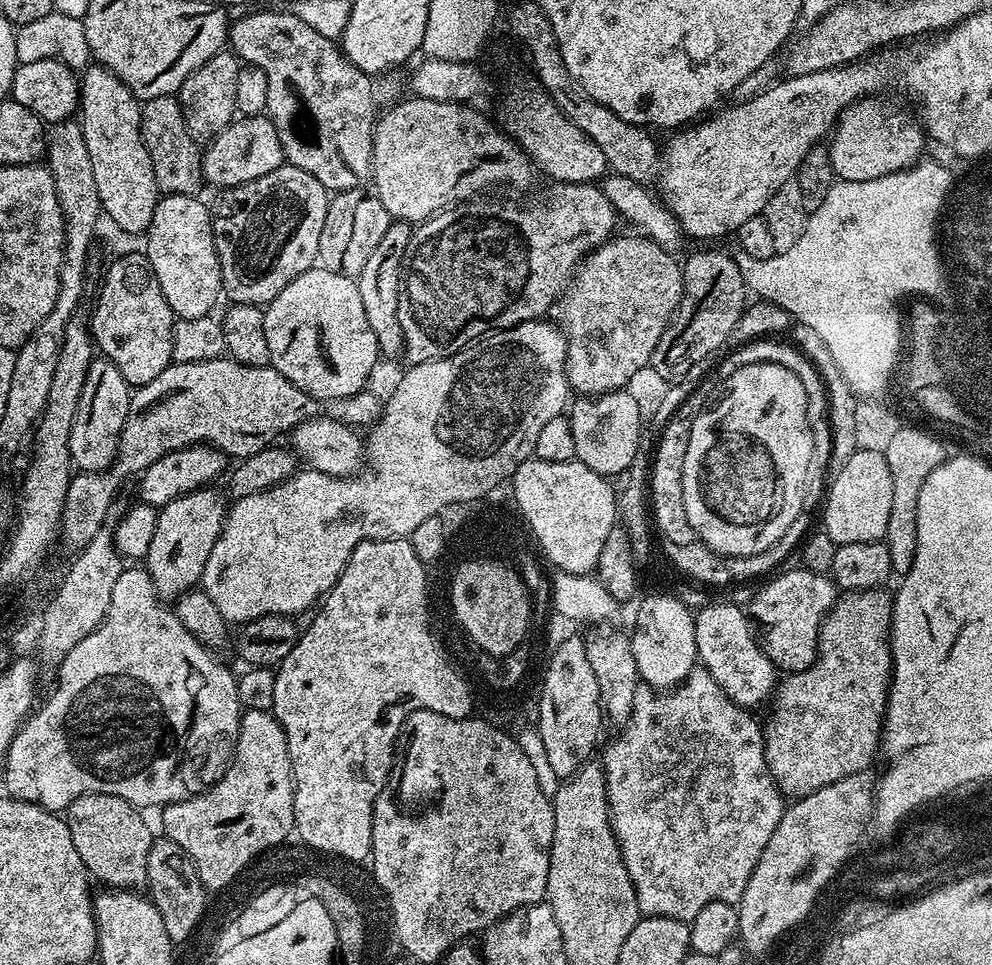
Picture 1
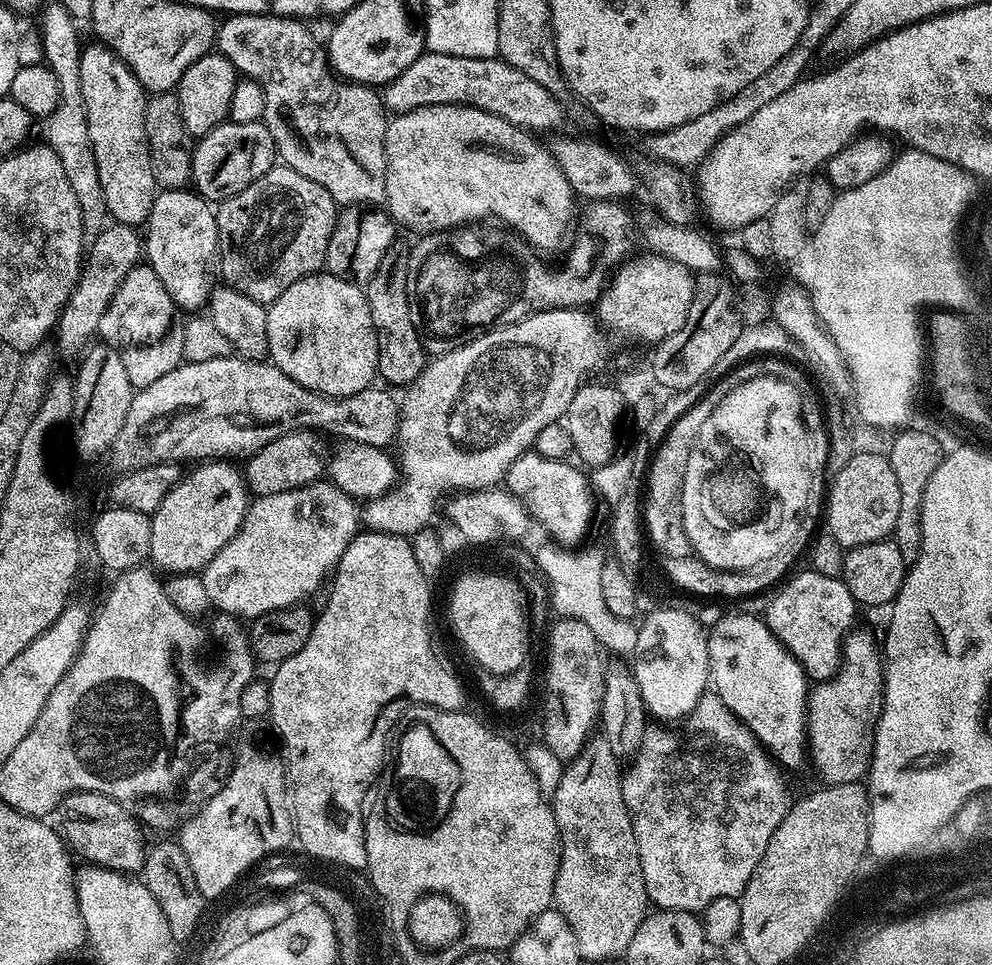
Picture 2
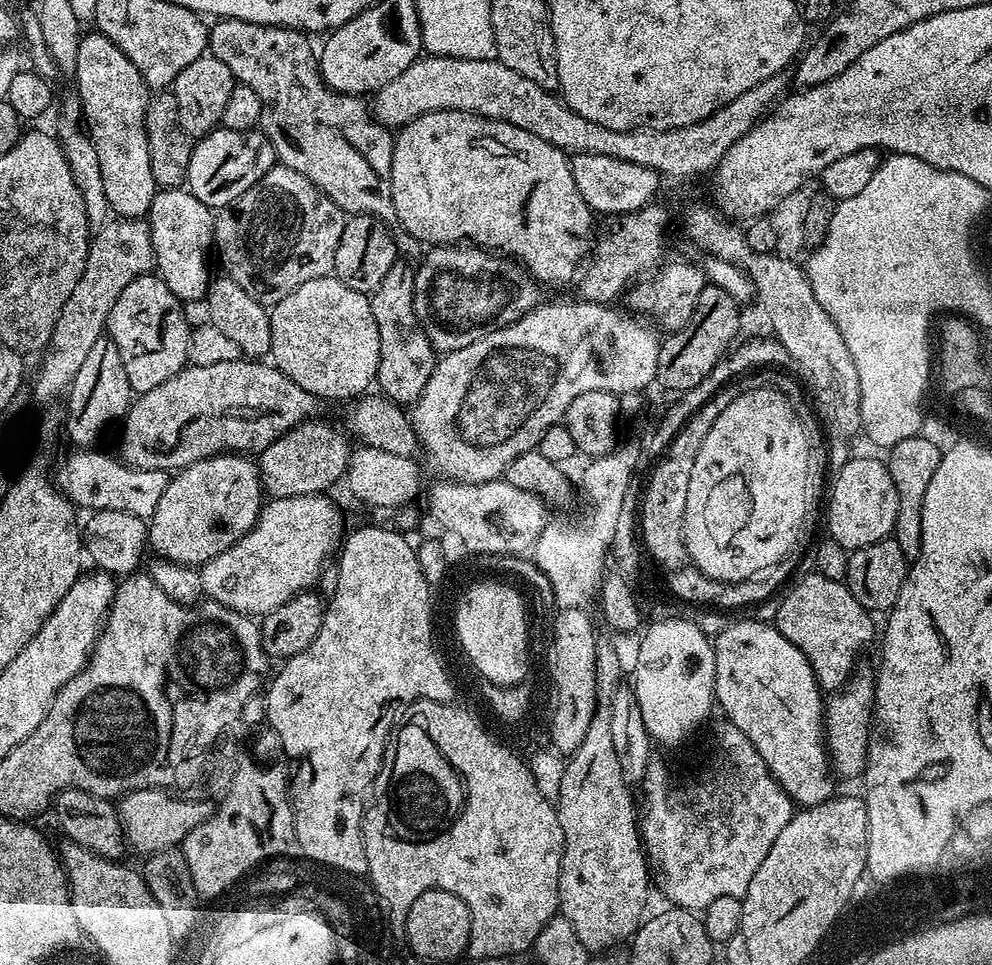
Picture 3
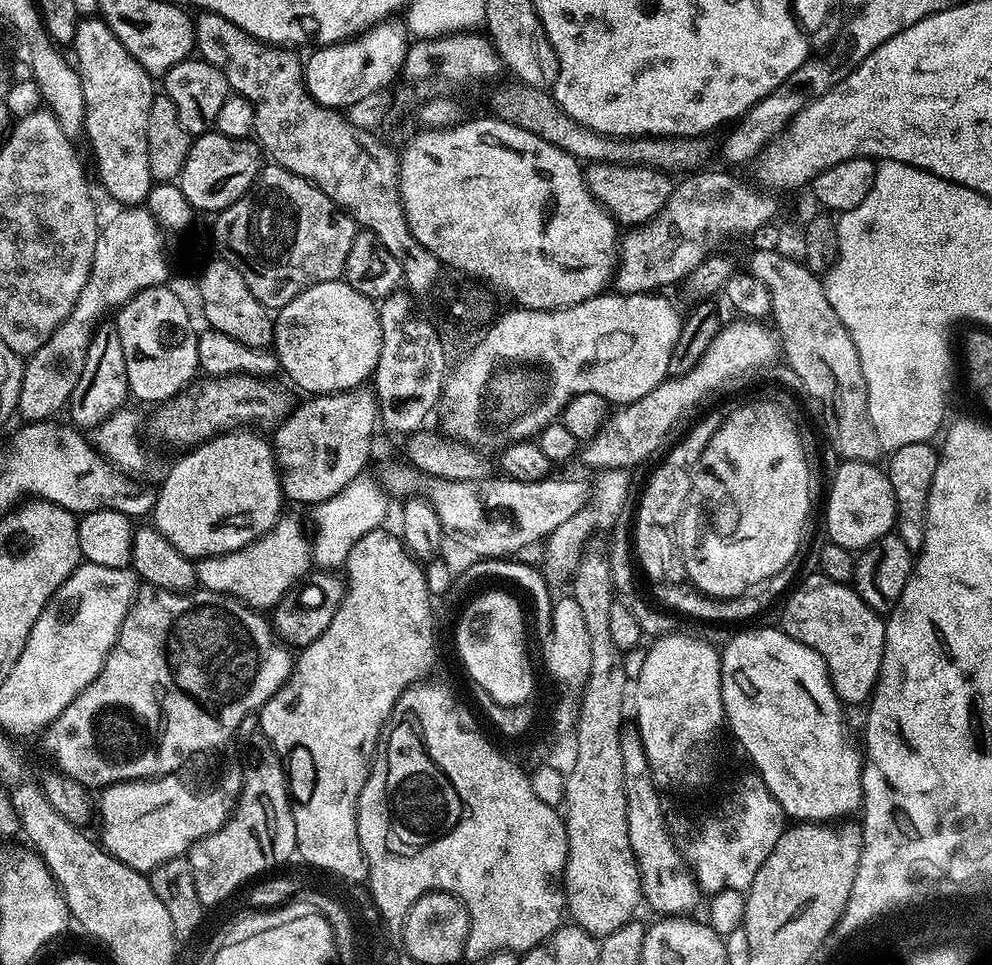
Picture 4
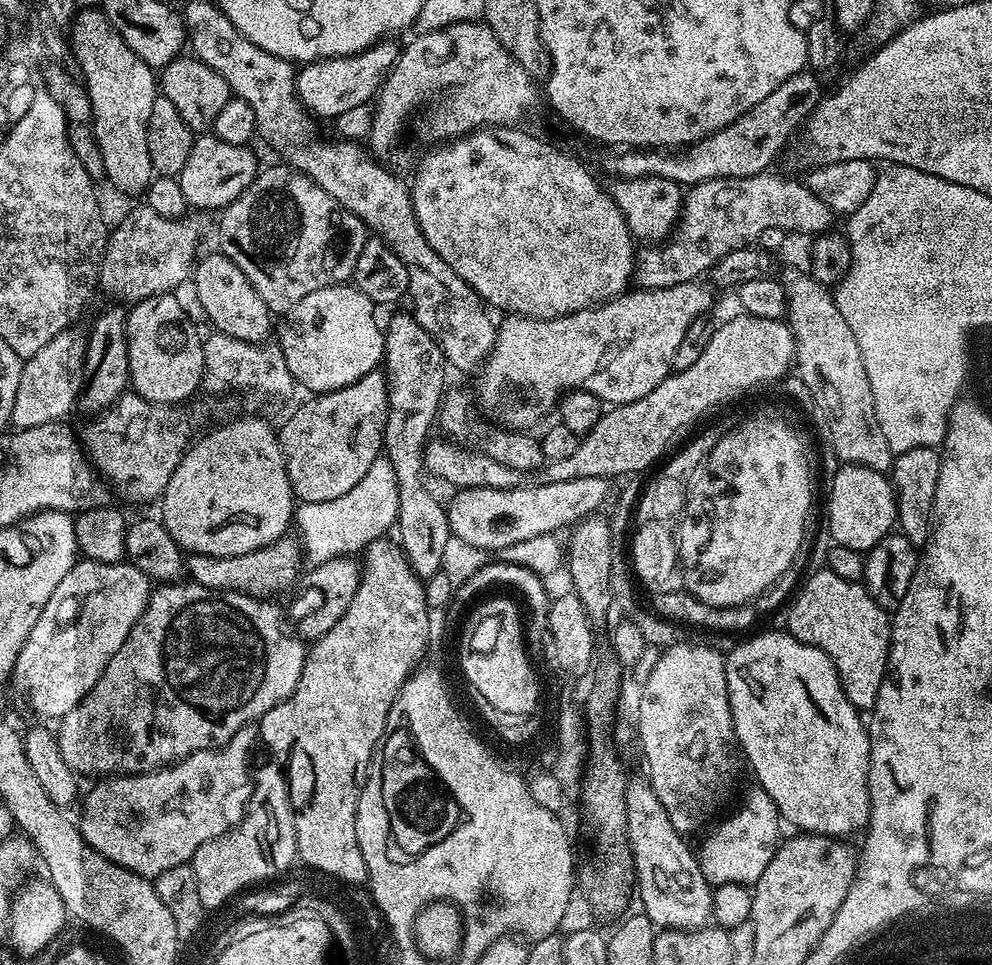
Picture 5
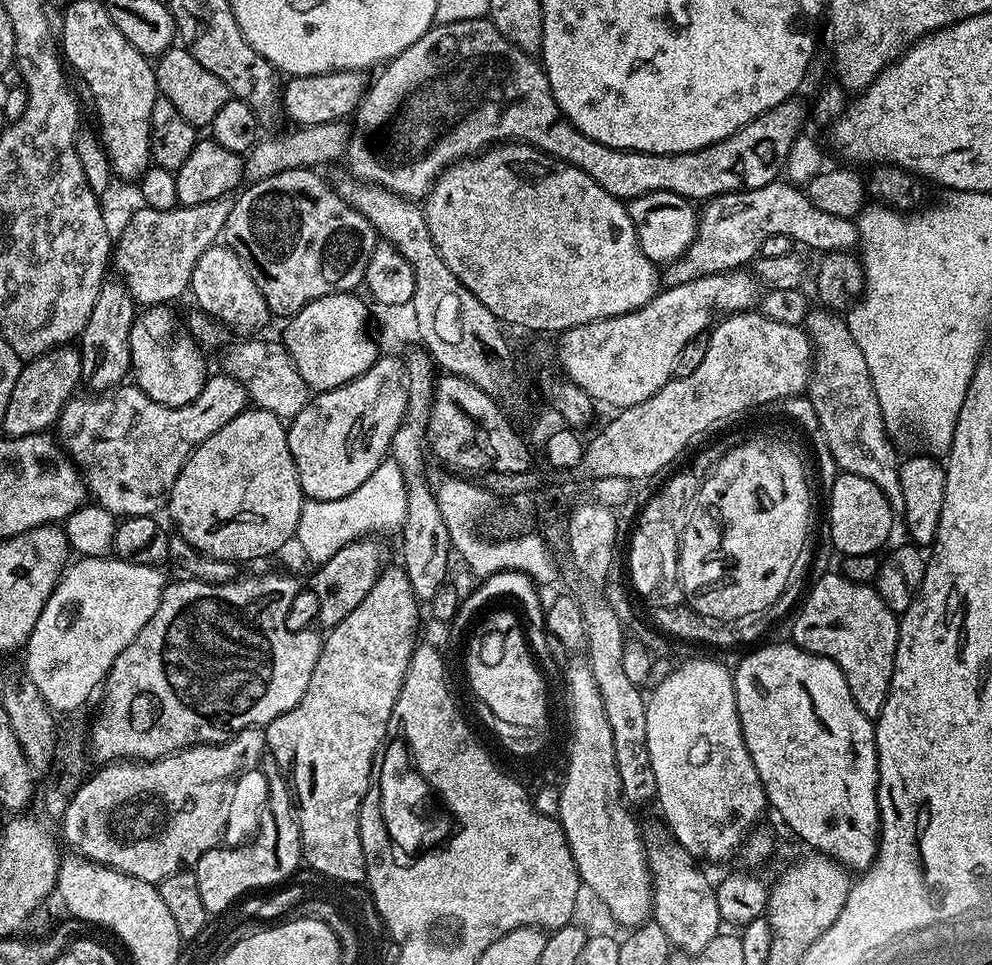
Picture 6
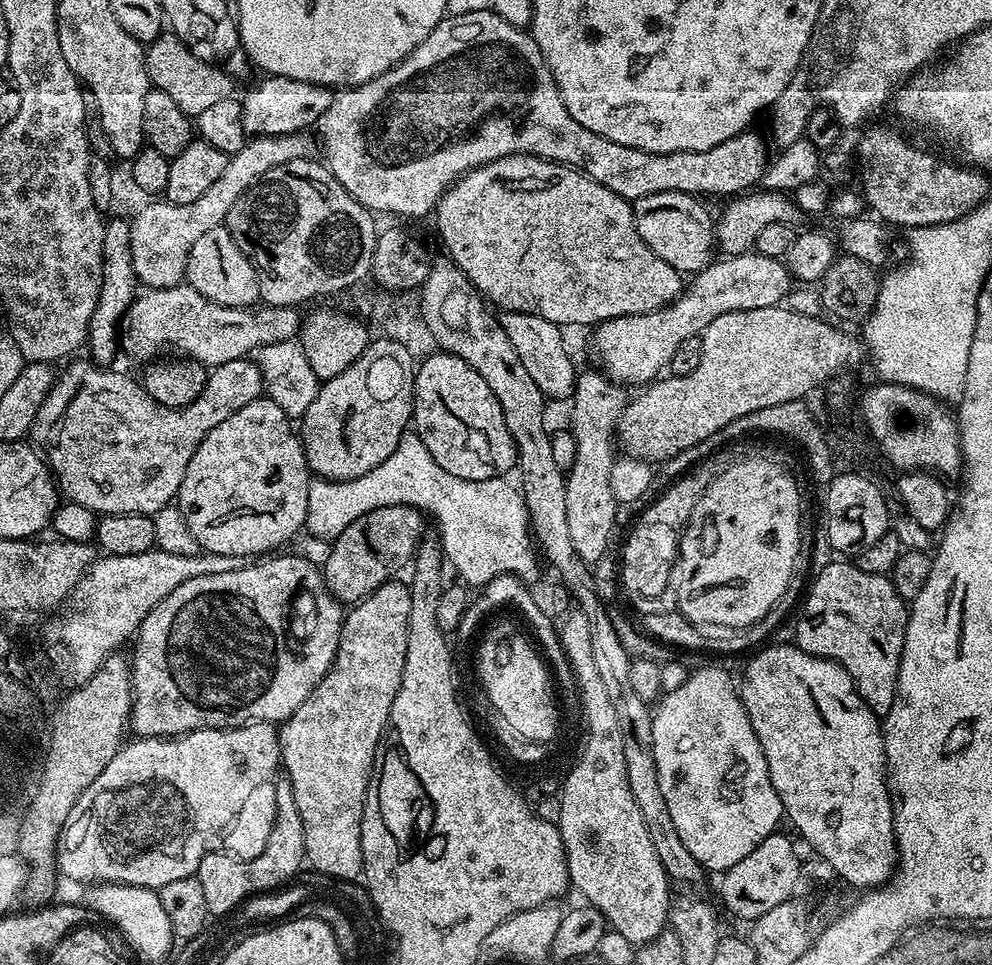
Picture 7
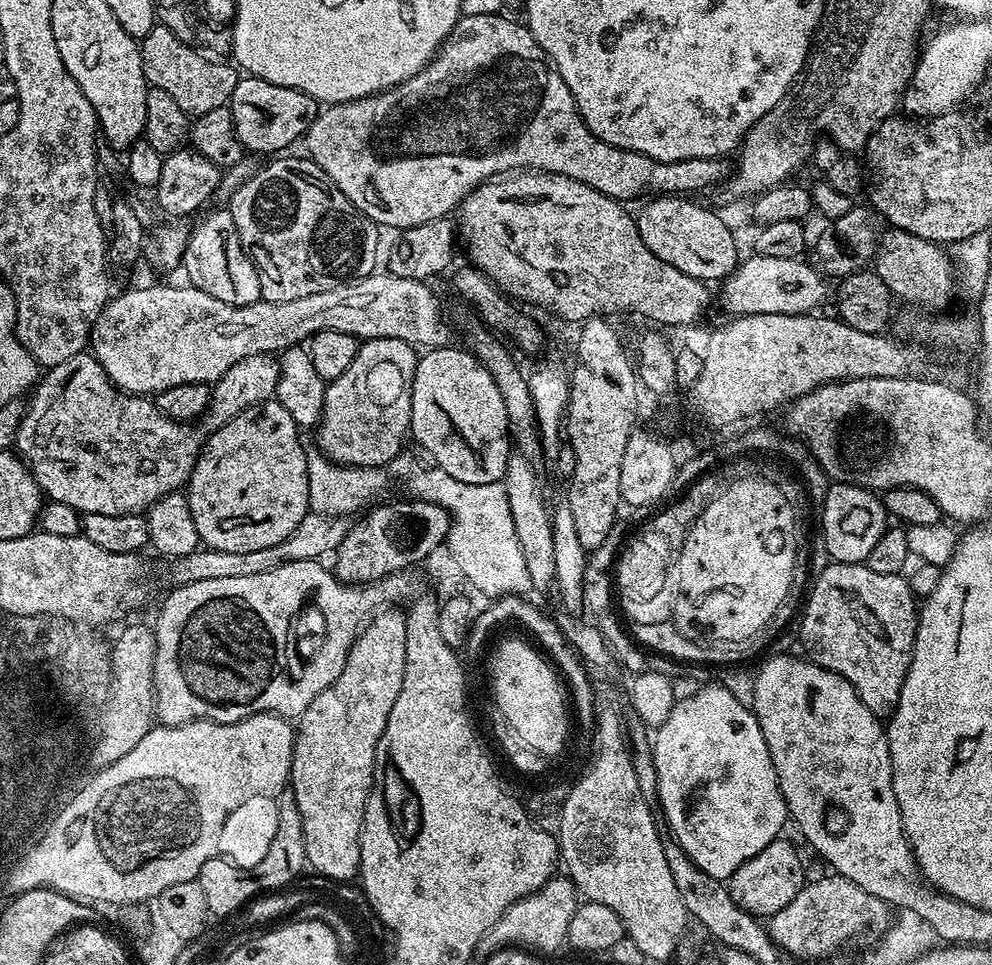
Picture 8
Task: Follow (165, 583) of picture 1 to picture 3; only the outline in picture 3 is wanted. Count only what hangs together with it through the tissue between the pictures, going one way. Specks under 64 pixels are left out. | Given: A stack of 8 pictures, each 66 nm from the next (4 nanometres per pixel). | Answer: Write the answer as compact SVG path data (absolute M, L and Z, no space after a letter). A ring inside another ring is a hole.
M244 454L208 456L169 479L158 510L147 521L148 543L169 564L202 566L238 542L260 517L262 489L257 461Z

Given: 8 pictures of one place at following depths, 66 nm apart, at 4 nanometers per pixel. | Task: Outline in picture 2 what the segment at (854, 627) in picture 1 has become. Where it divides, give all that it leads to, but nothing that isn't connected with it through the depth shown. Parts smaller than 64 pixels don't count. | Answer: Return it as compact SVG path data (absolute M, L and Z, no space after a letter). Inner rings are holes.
M849 631L842 640L842 663L836 675L821 680L806 699L806 752L825 785L863 781L872 763L872 743L880 717L884 666L882 648L868 632Z

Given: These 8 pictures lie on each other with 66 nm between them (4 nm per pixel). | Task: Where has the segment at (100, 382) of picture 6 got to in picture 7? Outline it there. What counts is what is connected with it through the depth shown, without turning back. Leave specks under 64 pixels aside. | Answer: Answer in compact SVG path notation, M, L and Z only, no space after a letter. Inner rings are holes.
M112 218L105 223L102 238L102 286L98 296L98 306L90 318L87 351L91 359L101 366L111 365L112 359L118 356L118 345L122 340L122 321L128 315L128 308L138 295L138 269L130 254L130 232L132 225L127 219Z

